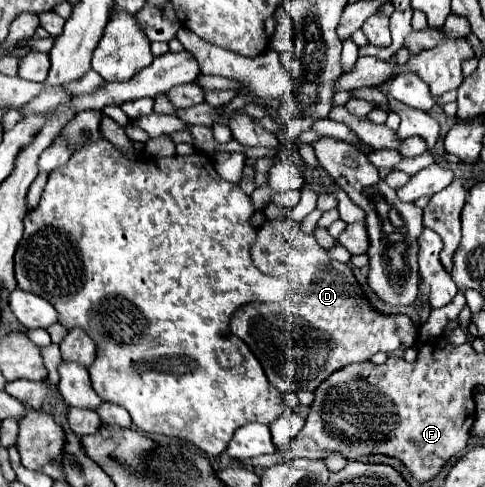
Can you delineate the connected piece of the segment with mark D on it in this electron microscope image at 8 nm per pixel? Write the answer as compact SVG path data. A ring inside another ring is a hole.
M288 219L282 221L266 221L258 229L256 243L252 247L252 259L254 265L272 277L286 277L292 285L292 293L286 295L280 303L250 303L240 307L230 321L232 333L240 337L250 351L256 355L256 359L262 363L264 373L268 381L280 391L316 391L316 387L328 379L336 369L348 365L348 363L360 363L368 361L378 351L396 351L396 349L408 349L416 343L418 331L408 315L384 315L376 311L368 297L364 295L358 279L354 277L354 271L346 263L330 261L326 249L322 249L314 235L306 235L300 231L300 223Z

